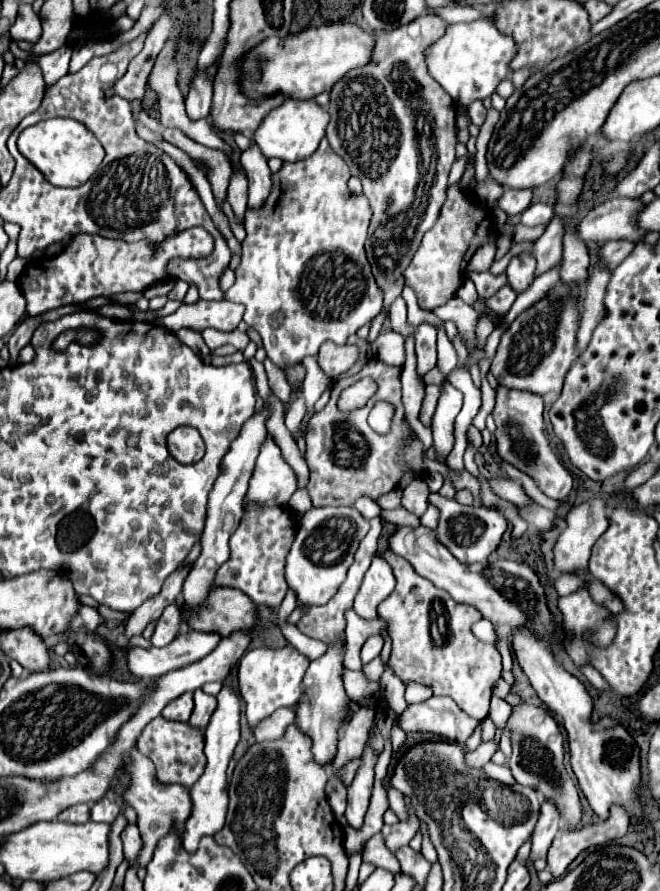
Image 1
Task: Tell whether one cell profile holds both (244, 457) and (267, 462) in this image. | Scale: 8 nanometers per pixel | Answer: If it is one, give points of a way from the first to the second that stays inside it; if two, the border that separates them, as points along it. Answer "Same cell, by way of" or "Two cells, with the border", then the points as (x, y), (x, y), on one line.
Two cells, with the border (243, 498), (246, 496), (251, 474), (254, 472), (255, 458), (258, 458), (259, 446), (262, 446), (263, 438), (266, 438), (267, 432)

